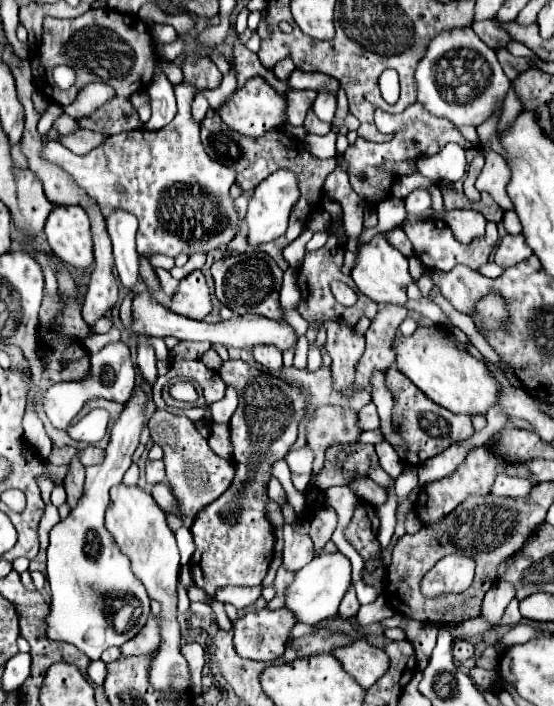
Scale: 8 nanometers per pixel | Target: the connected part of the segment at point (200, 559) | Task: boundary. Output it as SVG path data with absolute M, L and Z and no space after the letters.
M225 361L219 375L225 385L233 387L239 395L239 405L229 421L235 477L227 493L207 505L191 527L197 545L191 559L191 577L211 601L215 601L215 593L221 587L261 585L267 575L275 543L273 525L269 525L269 517L265 517L267 483L271 479L273 463L283 459L295 443L297 425L307 415L311 399L301 389L263 373L245 361Z

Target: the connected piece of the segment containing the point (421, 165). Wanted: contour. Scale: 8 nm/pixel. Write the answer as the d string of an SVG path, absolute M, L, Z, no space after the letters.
M451 143L443 147L433 157L421 157L415 161L417 171L425 177L429 177L435 183L441 181L459 181L465 175L465 149Z

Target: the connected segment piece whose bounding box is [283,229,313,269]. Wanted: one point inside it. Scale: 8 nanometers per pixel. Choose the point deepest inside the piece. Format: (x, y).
(294, 254)

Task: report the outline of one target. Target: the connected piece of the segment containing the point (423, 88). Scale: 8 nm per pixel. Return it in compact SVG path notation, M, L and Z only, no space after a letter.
M473 21L465 25L465 29L449 29L439 33L419 61L415 71L415 87L417 101L435 117L445 117L457 127L473 125L487 121L493 113L497 101L503 101L511 81L505 77L497 55L491 47L487 47L471 29Z

